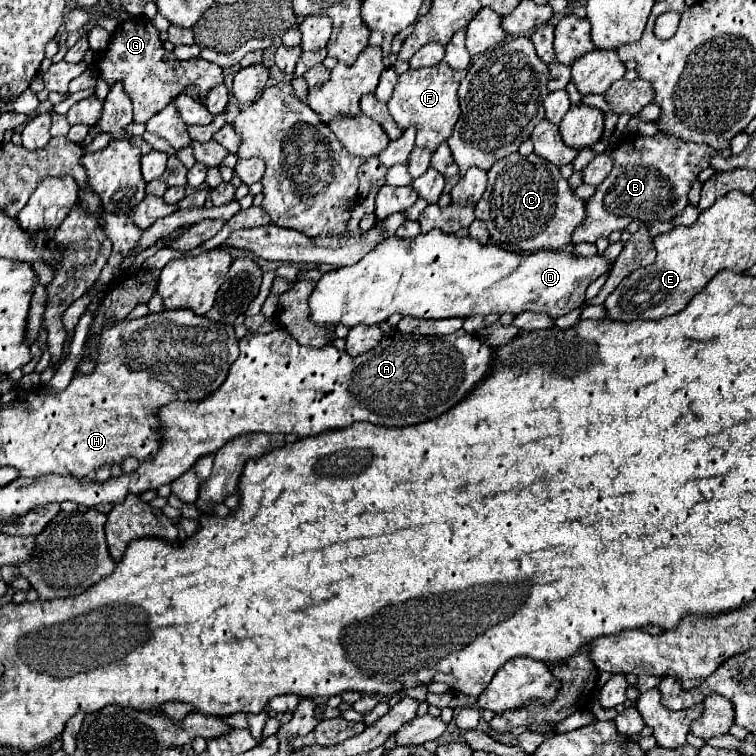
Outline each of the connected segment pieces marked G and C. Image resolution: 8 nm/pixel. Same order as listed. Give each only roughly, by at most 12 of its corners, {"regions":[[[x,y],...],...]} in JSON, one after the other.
{"regions":[[[152,20],[118,24],[94,70],[122,82],[134,122],[190,86],[204,100],[222,68],[166,52]],[[514,152],[474,214],[518,252],[558,250],[584,220],[558,166]]]}

